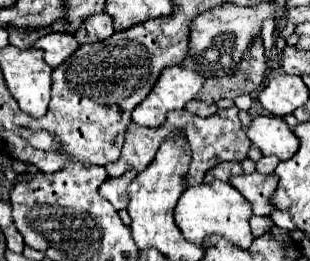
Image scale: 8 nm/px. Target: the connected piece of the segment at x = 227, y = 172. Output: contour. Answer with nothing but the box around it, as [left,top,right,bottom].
[204,162,242,182]

